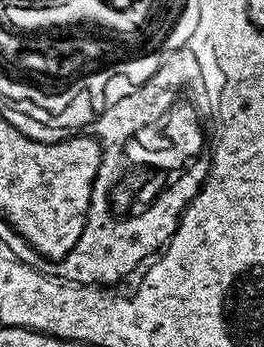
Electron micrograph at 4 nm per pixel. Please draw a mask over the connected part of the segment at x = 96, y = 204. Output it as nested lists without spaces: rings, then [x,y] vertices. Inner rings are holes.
[[[181,49],[168,56],[151,72],[151,78],[136,89],[135,93],[125,101],[114,103],[107,111],[97,114],[92,124],[93,134],[104,141],[103,153],[100,158],[98,173],[92,186],[90,205],[87,207],[87,217],[84,223],[112,223],[115,212],[112,208],[112,189],[124,178],[126,157],[124,147],[130,137],[138,131],[160,123],[160,112],[166,112],[177,102],[178,91],[188,89],[188,81],[198,81],[201,78],[200,63],[192,49]]]

